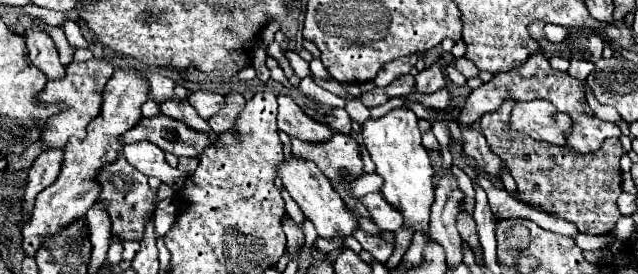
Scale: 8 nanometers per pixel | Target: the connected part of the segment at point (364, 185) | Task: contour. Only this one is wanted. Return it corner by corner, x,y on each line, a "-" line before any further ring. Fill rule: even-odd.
377,173
361,175
361,177
357,177
357,181
353,181
353,183
349,185
351,195
355,195
355,197
363,197
363,195
367,195
369,191
379,191
381,185
383,185
381,181
383,181
383,179
381,179

